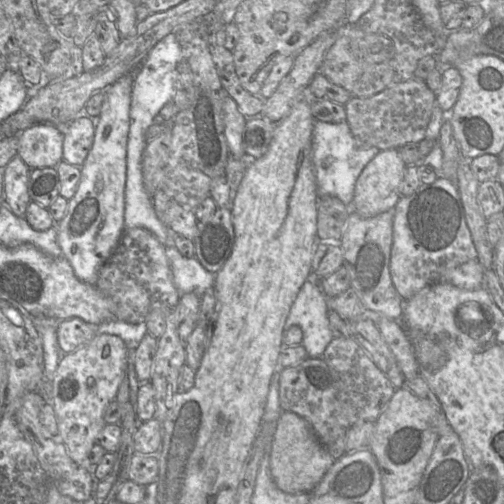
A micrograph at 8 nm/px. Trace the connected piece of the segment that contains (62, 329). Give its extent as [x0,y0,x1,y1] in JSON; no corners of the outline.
[57,317,99,353]

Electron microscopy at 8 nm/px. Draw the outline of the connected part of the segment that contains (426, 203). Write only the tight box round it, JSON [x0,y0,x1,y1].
[389,176,485,300]

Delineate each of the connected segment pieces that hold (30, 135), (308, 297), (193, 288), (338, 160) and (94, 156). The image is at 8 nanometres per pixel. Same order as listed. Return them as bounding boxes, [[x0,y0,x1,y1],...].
[[17,124,63,168],[285,279,334,358],[165,245,216,297],[312,120,379,206],[57,73,134,286]]

